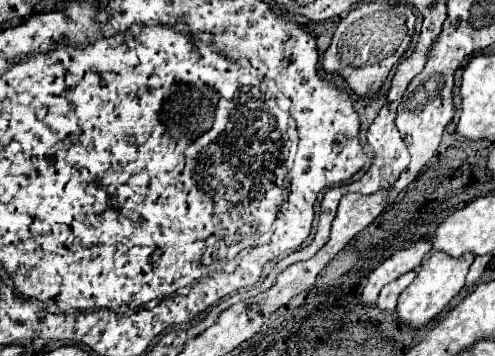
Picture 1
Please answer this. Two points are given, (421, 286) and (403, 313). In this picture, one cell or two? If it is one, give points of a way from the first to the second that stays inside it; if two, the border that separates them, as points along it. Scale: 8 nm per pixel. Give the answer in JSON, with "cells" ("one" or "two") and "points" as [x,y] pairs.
{"cells":"one","points":[[413,299]]}

